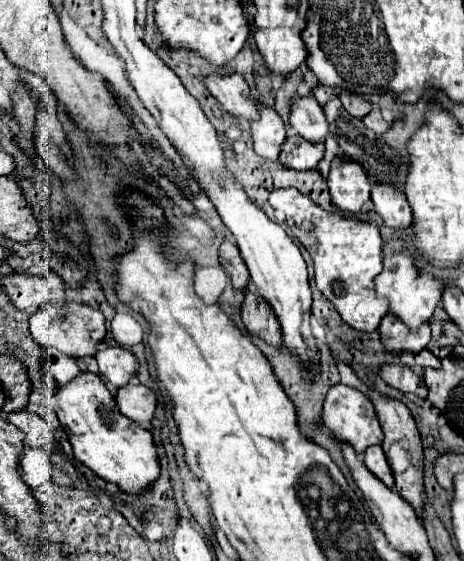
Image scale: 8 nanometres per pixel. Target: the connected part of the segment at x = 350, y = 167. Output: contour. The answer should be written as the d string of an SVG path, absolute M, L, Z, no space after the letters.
M336 158L328 174L328 190L332 202L350 214L358 214L370 200L370 182L360 164Z

